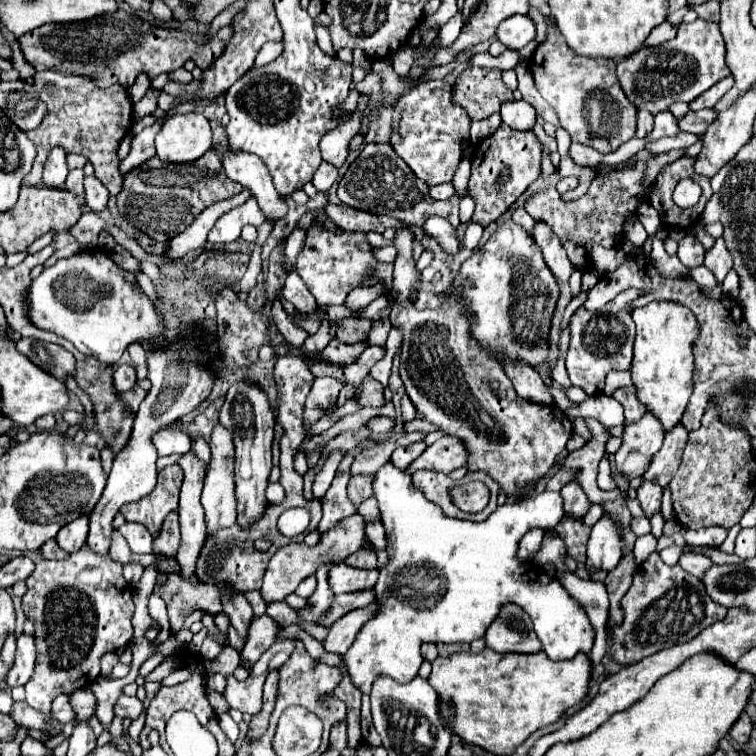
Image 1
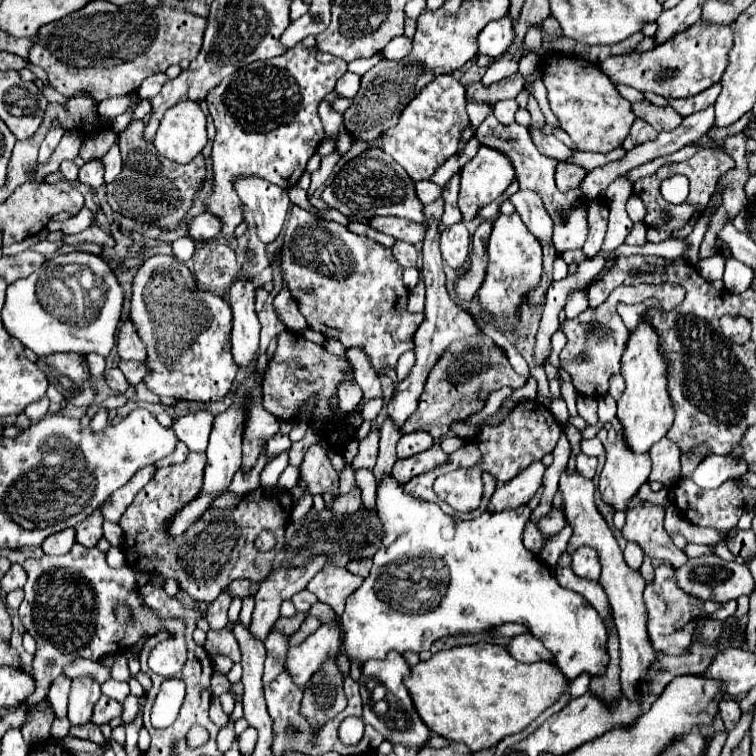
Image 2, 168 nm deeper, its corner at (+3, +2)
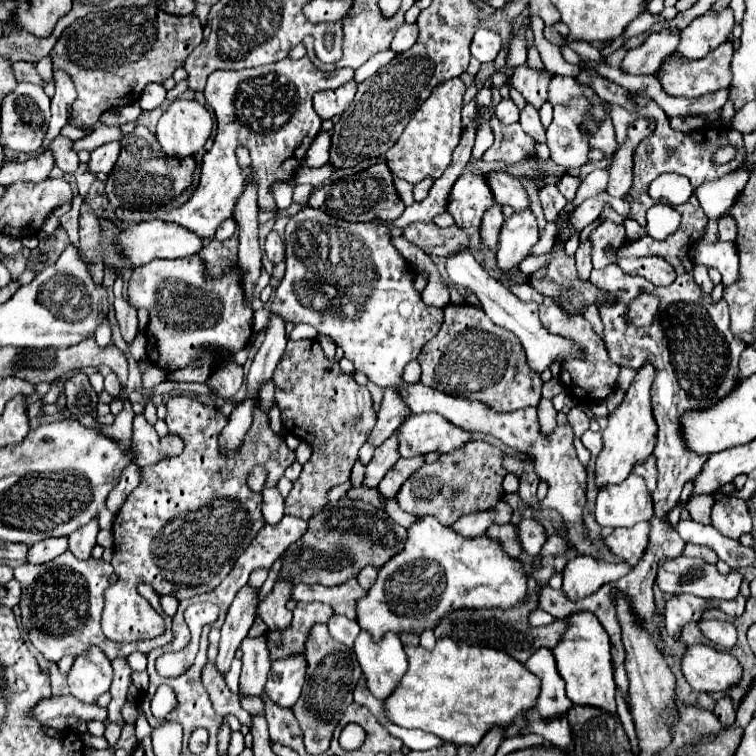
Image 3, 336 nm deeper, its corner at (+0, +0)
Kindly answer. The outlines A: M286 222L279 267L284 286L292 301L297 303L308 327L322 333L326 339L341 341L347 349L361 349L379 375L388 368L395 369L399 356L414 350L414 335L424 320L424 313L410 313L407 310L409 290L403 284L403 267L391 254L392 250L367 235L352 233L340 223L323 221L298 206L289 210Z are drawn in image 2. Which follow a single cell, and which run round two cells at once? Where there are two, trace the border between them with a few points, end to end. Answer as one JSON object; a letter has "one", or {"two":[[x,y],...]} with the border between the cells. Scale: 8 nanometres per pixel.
{"A":"one"}

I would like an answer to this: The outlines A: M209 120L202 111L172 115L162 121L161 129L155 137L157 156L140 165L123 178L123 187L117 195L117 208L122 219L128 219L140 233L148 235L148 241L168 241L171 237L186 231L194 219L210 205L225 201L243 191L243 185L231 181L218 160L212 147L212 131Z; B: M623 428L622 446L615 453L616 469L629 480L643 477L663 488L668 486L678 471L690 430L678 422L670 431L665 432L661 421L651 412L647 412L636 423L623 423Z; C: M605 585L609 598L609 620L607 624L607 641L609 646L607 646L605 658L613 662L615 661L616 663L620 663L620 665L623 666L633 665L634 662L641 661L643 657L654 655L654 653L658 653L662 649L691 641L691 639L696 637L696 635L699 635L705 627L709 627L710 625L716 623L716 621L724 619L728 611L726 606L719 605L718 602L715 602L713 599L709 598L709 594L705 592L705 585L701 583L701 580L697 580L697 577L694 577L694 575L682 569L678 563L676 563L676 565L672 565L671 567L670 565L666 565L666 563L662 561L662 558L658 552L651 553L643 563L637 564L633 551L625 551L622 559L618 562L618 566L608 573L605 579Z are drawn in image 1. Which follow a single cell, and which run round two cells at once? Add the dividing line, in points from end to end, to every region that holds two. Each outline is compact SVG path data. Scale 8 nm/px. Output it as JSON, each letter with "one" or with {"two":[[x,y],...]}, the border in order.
{"A":{"two":[[211,149],[190,162],[166,163],[156,156]]},"B":{"two":[[665,432],[661,446],[650,458],[643,476]]},"C":{"two":[[638,564],[629,587],[621,597],[618,606],[622,618],[608,628]]}}

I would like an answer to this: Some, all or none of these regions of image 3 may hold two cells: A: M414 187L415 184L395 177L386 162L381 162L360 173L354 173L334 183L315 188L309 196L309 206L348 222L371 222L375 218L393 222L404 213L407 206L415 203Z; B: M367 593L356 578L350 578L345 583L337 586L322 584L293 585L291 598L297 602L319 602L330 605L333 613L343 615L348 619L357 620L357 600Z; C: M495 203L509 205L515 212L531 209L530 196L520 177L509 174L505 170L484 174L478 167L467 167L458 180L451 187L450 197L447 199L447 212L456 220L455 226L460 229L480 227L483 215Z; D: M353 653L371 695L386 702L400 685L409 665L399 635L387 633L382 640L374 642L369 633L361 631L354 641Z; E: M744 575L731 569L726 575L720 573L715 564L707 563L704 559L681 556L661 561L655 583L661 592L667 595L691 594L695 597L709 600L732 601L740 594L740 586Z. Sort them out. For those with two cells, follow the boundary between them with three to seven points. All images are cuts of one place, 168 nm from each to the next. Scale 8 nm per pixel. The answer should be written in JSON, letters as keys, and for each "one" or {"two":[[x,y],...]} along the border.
{"A":{"two":[[394,175],[393,185],[399,198],[406,206]]},"B":"one","C":{"two":[[487,174],[486,182],[492,191],[495,202]]},"D":"one","E":"one"}

